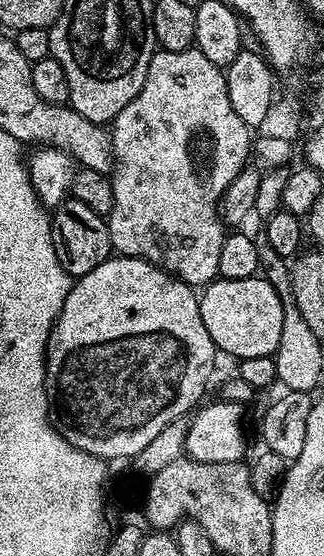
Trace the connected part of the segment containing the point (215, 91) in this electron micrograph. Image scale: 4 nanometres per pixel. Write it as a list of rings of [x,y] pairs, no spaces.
[[[190,47],[181,52],[165,52],[157,50],[150,58],[150,66],[146,70],[146,82],[142,82],[142,90],[122,110],[117,114],[116,119],[110,125],[110,135],[112,137],[112,158],[113,166],[110,173],[112,182],[112,208],[108,211],[107,221],[112,239],[113,249],[121,256],[133,256],[139,260],[146,260],[153,264],[155,268],[160,268],[169,276],[176,277],[183,284],[193,286],[207,286],[220,276],[218,270],[218,254],[222,254],[222,242],[226,235],[226,225],[220,215],[220,201],[224,199],[224,191],[238,178],[240,171],[246,167],[250,158],[250,140],[248,136],[250,129],[238,114],[234,114],[234,106],[230,106],[230,96],[226,94],[226,82],[224,72],[206,54],[202,54],[196,47]]]

